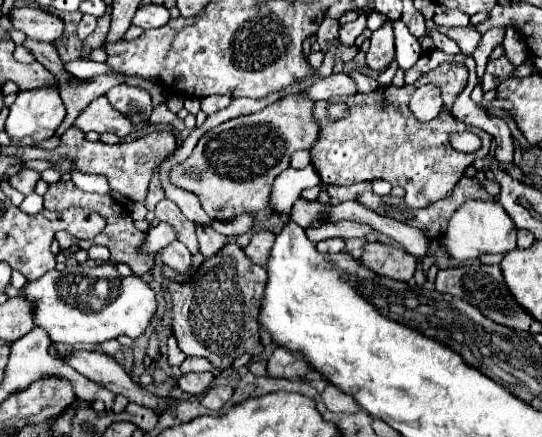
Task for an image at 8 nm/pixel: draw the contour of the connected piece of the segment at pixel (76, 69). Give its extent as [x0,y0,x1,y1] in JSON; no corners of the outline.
[64,58,112,78]

